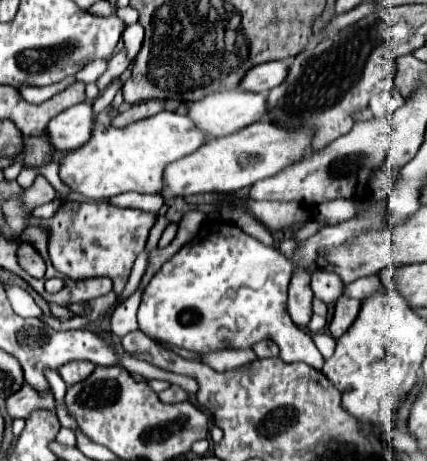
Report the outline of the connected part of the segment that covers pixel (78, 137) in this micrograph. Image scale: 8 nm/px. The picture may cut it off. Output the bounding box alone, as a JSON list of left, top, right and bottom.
[46,101,92,151]

